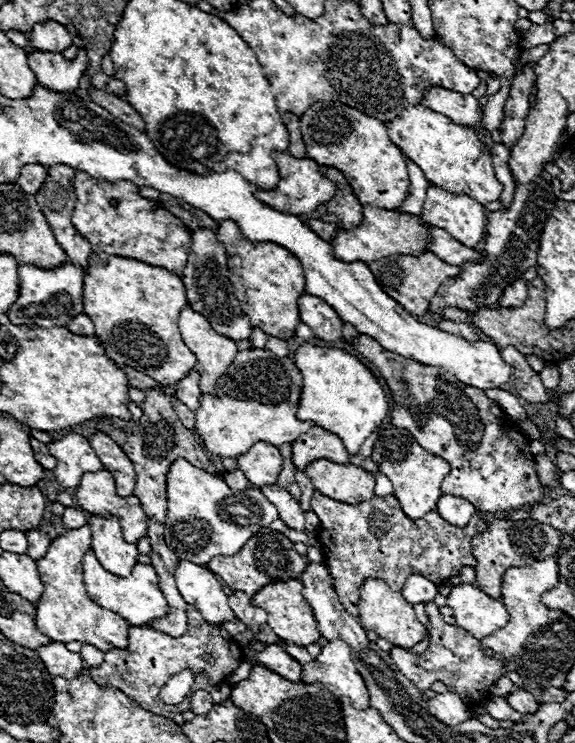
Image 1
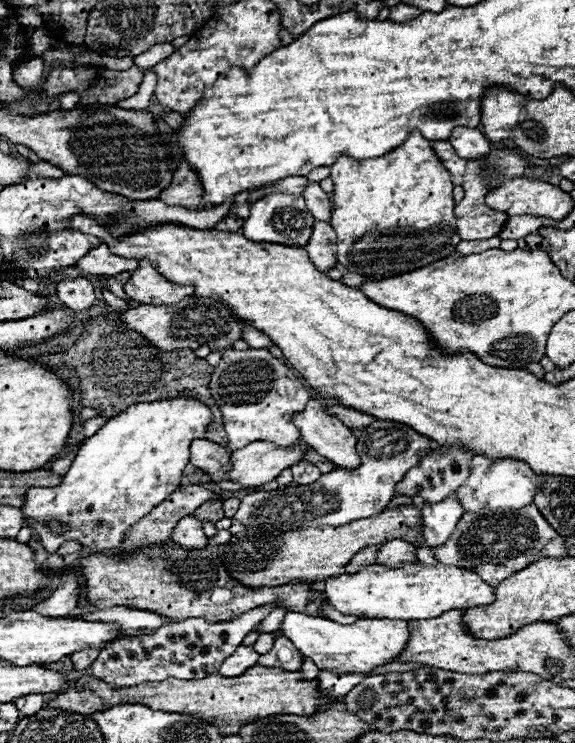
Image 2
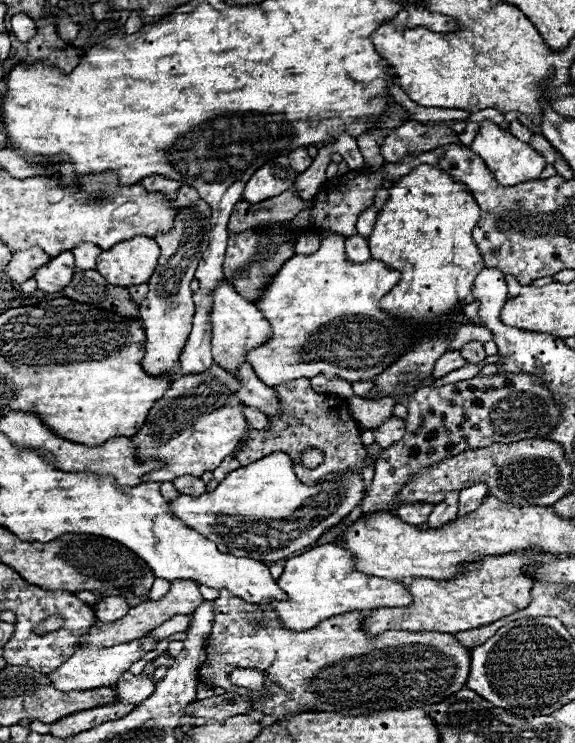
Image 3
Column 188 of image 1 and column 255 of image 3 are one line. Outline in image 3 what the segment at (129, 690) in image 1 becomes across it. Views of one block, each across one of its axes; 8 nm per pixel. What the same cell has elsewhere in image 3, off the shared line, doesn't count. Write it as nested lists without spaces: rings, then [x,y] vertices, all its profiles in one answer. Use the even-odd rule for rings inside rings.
[[[228,590],[220,592],[220,598],[214,602],[213,612],[215,617],[208,644],[208,656],[198,672],[198,678],[208,686],[220,686],[236,694],[248,694],[244,688],[230,682],[230,672],[234,668],[252,668],[262,672],[266,690],[270,690],[272,700],[270,704],[254,704],[254,708],[274,716],[276,720],[294,716],[306,706],[314,706],[316,712],[340,712],[344,716],[372,714],[380,710],[424,708],[428,704],[438,704],[454,692],[460,692],[468,680],[472,650],[458,644],[456,636],[452,634],[388,630],[380,636],[370,636],[362,628],[366,614],[360,612],[340,614],[330,620],[324,620],[308,632],[296,632],[284,628],[272,608],[244,604]]]

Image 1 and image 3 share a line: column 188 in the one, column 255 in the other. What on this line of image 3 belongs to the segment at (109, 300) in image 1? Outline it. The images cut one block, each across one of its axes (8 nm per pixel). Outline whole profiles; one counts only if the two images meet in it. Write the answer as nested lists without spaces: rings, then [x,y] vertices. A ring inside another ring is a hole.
[[[320,234],[320,248],[314,254],[296,254],[294,260],[288,260],[274,284],[268,286],[258,302],[258,310],[272,324],[274,338],[252,350],[248,354],[248,362],[256,370],[258,378],[268,386],[280,386],[298,378],[314,378],[318,374],[326,374],[326,378],[340,378],[348,382],[374,380],[388,366],[398,360],[408,346],[412,344],[412,330],[386,314],[380,308],[380,300],[398,284],[398,274],[394,270],[384,268],[376,260],[368,260],[364,264],[352,264],[344,252],[344,236],[340,234]]]

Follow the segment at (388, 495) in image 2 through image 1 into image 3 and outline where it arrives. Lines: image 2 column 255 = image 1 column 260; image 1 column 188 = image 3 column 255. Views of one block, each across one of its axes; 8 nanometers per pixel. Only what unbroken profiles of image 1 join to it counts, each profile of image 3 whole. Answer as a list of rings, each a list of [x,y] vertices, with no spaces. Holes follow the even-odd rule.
[[[274,452],[264,460],[258,460],[254,464],[248,464],[230,472],[214,492],[204,492],[198,498],[182,494],[174,502],[170,502],[170,506],[176,518],[180,518],[196,532],[208,536],[208,540],[216,544],[224,544],[230,554],[252,558],[262,564],[274,564],[278,560],[288,560],[294,552],[304,552],[306,548],[316,544],[316,540],[324,532],[338,526],[360,504],[364,492],[366,492],[366,484],[356,470],[336,472],[328,480],[318,482],[316,486],[306,486],[292,472],[292,462],[288,454]]]

